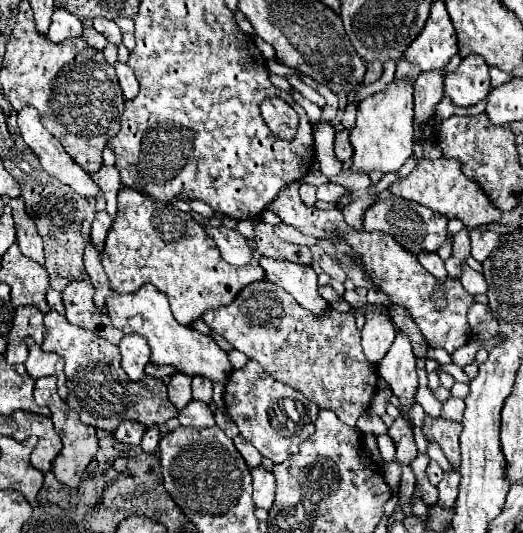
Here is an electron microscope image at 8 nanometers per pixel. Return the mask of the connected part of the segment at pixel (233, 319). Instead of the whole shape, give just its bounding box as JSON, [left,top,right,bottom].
[203,280,377,426]

